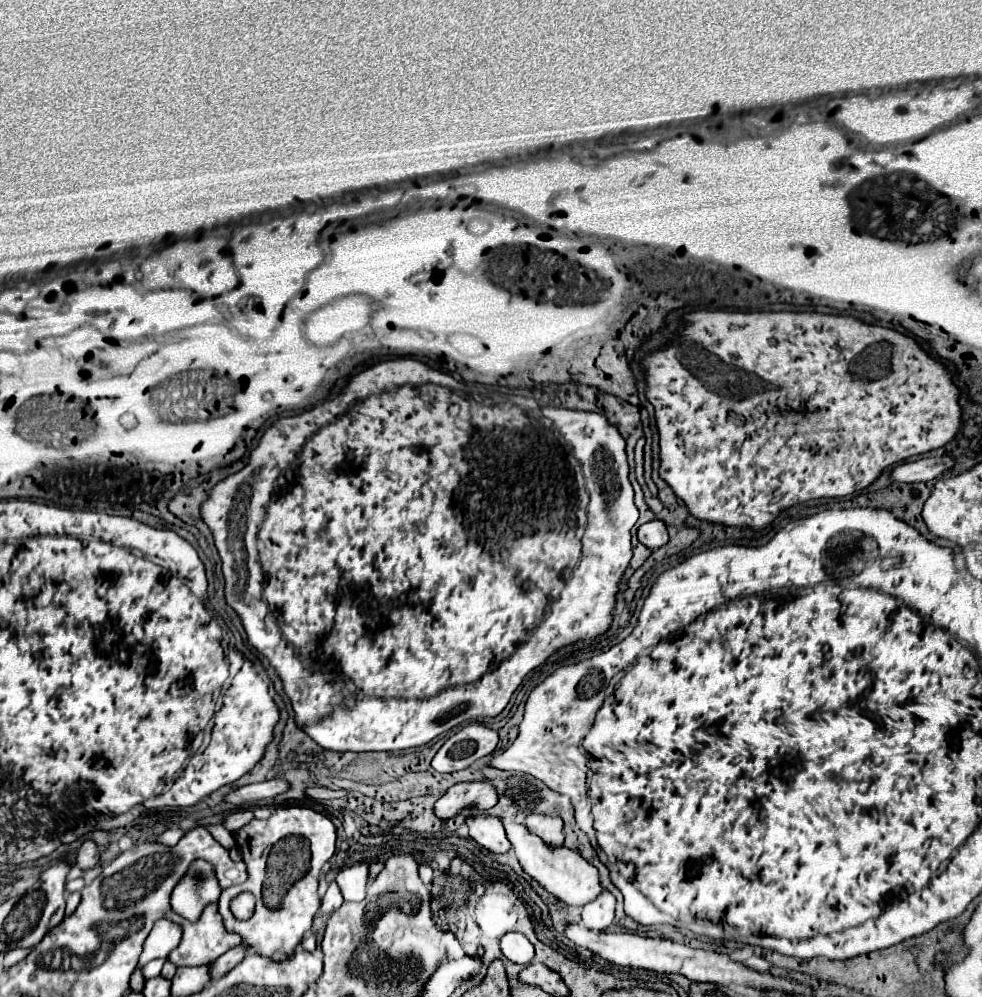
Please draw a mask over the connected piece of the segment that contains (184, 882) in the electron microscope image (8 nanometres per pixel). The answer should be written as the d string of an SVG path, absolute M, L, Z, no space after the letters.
M195 859L187 873L179 879L171 893L171 907L177 915L199 921L203 909L219 899L221 887L215 877L215 867L205 859Z

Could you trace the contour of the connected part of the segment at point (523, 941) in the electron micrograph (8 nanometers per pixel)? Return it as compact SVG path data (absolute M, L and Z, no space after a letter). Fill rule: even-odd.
M507 933L501 939L501 951L509 961L519 963L519 965L529 965L535 953L533 945L523 933Z

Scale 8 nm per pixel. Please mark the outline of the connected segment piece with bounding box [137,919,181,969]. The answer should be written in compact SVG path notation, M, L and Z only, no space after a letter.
M169 919L157 921L143 943L143 953L139 957L137 969L147 965L151 959L165 959L177 947L177 941L181 941L181 927Z

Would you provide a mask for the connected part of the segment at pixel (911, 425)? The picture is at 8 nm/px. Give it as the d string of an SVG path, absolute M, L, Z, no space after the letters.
M695 311L695 313L689 313L685 315L685 323L687 327L681 329L677 333L677 339L665 347L663 351L659 353L653 353L649 355L643 365L647 369L647 399L653 403L655 407L655 417L657 417L657 429L659 429L659 435L661 435L661 477L671 485L671 489L675 491L675 495L679 499L683 499L691 511L693 517L697 517L699 520L709 521L713 523L723 523L723 525L737 525L737 527L751 527L751 529L761 529L765 525L769 525L773 519L775 519L775 513L779 515L783 509L795 505L795 503L803 503L803 501L809 501L809 499L821 499L821 497L843 497L849 495L849 493L855 493L855 491L861 491L865 489L869 483L873 483L877 479L877 475L891 467L893 463L897 461L905 461L913 455L921 455L921 453L927 453L927 451L933 451L933 449L939 449L943 447L947 441L951 441L955 437L955 433L961 429L961 407L957 403L959 399L959 389L953 385L947 369L937 363L935 359L931 359L913 339L893 331L893 329L885 329L885 327L879 327L879 325L865 325L857 319L851 319L851 317L845 317L845 315L823 315L823 313L741 313L741 311Z

